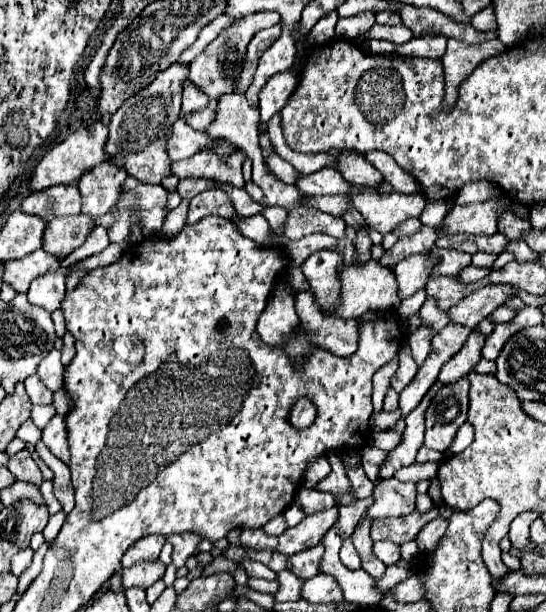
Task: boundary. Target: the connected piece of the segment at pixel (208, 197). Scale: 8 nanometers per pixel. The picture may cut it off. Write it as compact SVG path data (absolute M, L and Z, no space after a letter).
M216 188L204 190L196 198L190 200L190 212L188 212L186 224L194 224L194 222L198 222L200 218L204 218L208 214L216 214L216 216L228 218L226 216L228 210L234 210L234 208L230 204L230 198L222 190L216 190Z

